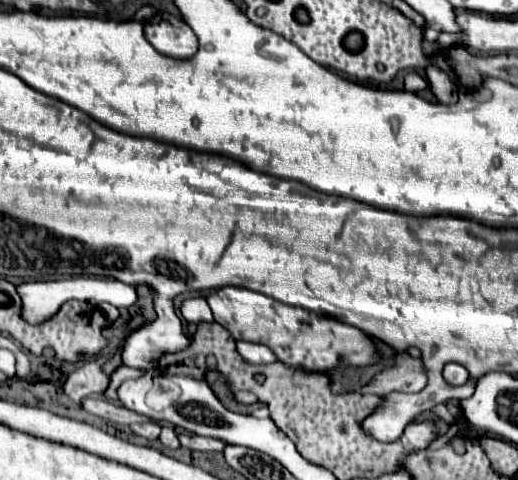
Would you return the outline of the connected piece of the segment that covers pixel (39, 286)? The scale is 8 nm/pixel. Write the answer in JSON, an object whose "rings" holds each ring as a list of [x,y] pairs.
{"rings":[[[60,278],[59,280],[50,281],[31,281],[17,286],[18,296],[22,300],[22,310],[20,316],[28,324],[42,324],[50,320],[64,302],[68,300],[86,300],[92,306],[100,302],[108,302],[116,308],[128,308],[136,302],[136,290],[132,286],[126,286],[118,280],[109,278]]]}

